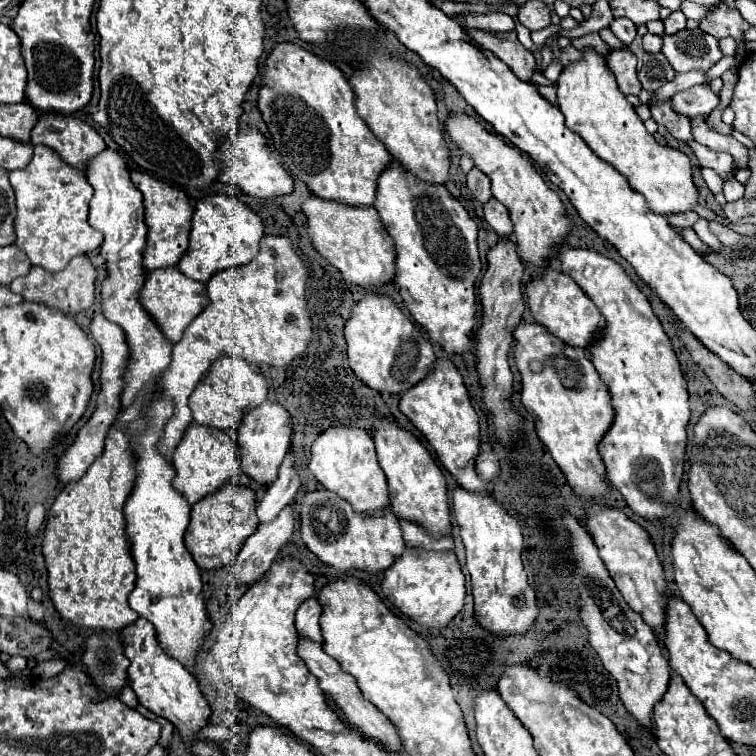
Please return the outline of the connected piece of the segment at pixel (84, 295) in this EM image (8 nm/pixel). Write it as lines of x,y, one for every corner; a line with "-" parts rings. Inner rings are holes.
75,256
65,270
61,272
47,272
39,266
33,266
31,272
27,276
15,278
9,288
17,294
23,296
23,300
29,302
43,302
47,306
59,308
67,314
77,314
83,310
89,310
93,306
95,300
95,280
97,280
97,272
91,266
91,262
87,260
87,256

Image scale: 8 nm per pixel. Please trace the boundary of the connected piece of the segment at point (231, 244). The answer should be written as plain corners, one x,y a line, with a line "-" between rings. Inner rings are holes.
227,194
205,196
195,206
189,248
185,250
177,268
193,280
207,282
219,270
237,268
251,262
259,252
261,238
263,238
263,220
247,204

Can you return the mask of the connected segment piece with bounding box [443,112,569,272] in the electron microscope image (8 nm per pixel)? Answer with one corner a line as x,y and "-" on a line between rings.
465,112
449,114
443,122
449,138
471,156
473,164
485,172
493,182
493,196
503,202
509,210
511,222
515,226
515,238
521,252
521,258
527,260
537,272
547,264
547,254
551,246
561,244
569,234
569,218
565,216
565,206
553,192
533,164
515,148
509,146
499,134
489,132
479,120
467,116

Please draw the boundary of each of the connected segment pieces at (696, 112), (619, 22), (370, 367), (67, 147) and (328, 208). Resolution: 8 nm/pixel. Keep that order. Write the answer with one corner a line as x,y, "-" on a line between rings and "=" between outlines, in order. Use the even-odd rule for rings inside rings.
697,84
691,86
689,90
677,92
671,98
671,102
673,102
673,110
689,118
709,116
719,106
719,94
715,94
709,84
=
613,18
613,22
611,22
611,32
621,40
621,42
625,42
627,46
633,42
633,38
635,38
635,24
633,22
629,22
629,18
=
367,294
353,306
345,322
345,342
349,366
359,372
359,378
377,392
403,394
417,384
435,364
431,342
417,332
415,324
399,310
395,300
387,294
=
41,114
31,132
31,142
53,148
69,166
81,172
107,148
103,138
87,122
63,114
=
309,196
303,206
307,216
307,232
313,248
327,258
347,282
359,286
381,286
395,276
395,250
393,240
383,228
379,214
373,206
349,206
337,200
323,200

